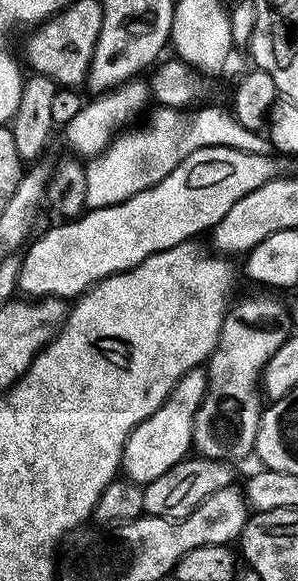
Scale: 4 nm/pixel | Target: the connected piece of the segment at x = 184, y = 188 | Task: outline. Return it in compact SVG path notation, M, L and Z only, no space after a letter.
M232 147L198 148L153 187L142 189L142 193L134 193L134 197L121 203L85 210L79 219L57 222L57 227L50 228L36 240L33 238L27 244L28 252L20 259L17 288L28 297L55 297L72 301L101 279L109 279L120 271L137 267L154 253L162 253L174 245L195 240L200 237L196 235L202 234L203 231L204 234L211 232L212 228L222 221L222 217L226 217L226 213L230 213L230 209L234 209L234 205L242 201L242 197L246 197L246 193L254 193L258 185L266 185L266 181L281 178L281 160L272 158L276 157L271 154L246 153L242 149Z

